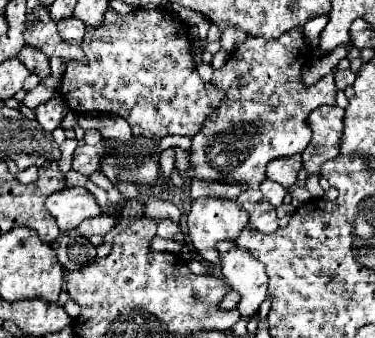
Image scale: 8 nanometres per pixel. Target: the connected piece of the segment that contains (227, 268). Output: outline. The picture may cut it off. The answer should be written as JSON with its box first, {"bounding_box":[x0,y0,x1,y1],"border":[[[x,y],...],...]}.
{"bounding_box":[217,241,269,319],"border":[[[221,241],[217,247],[235,247],[221,251],[221,269],[227,285],[241,295],[241,303],[237,307],[241,317],[251,319],[267,297],[269,275],[265,273],[263,263],[247,249],[235,245],[235,241]]]}

